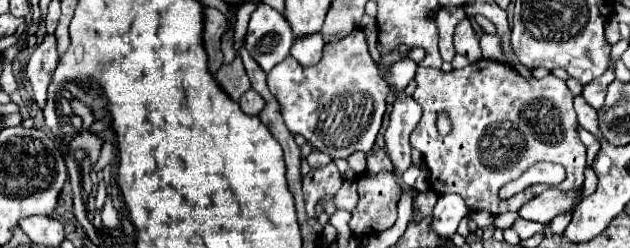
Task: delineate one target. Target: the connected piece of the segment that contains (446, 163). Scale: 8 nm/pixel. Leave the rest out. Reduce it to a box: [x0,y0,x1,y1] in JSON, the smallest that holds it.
[411,59,585,215]

